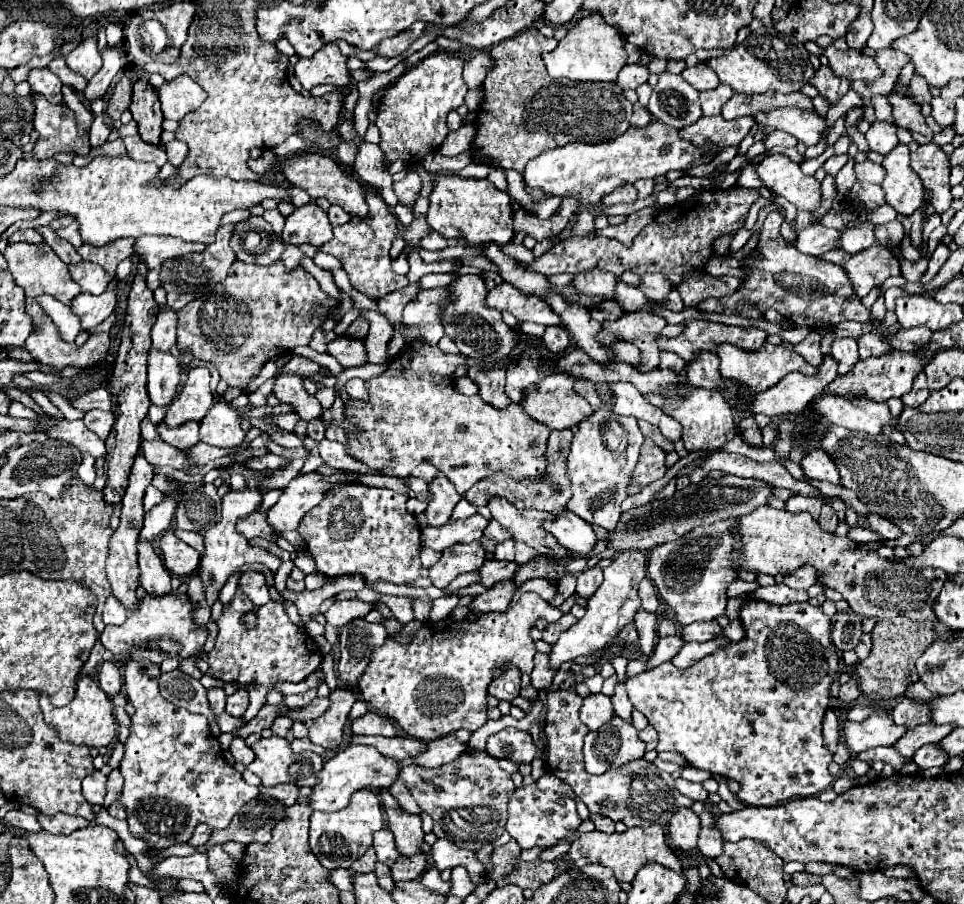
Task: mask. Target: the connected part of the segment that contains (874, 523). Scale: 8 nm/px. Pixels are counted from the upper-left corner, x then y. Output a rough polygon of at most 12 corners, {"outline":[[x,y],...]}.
{"outline":[[868,516],[872,530],[886,540],[902,536],[900,528],[882,516]]}

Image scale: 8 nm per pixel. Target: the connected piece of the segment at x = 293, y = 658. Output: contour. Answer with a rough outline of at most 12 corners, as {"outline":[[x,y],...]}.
{"outline":[[236,592],[218,618],[210,674],[230,684],[302,682],[322,652],[280,602]]}

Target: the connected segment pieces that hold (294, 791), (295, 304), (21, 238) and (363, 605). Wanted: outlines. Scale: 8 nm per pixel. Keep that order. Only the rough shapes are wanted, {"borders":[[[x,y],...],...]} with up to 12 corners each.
{"borders":[[[294,784],[270,788],[258,786],[260,794],[276,798],[284,806],[294,804],[298,788]],[[236,260],[176,310],[178,348],[246,388],[338,300],[302,266]],[[20,230],[8,238],[8,244],[34,242],[40,244],[44,238],[36,230]],[[338,600],[324,614],[342,628],[374,606],[360,600]]]}

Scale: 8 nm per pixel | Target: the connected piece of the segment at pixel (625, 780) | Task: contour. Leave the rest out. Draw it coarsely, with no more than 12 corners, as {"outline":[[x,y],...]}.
{"outline":[[575,686],[547,693],[546,766],[592,814],[666,826],[694,800],[640,758],[594,776]]}

